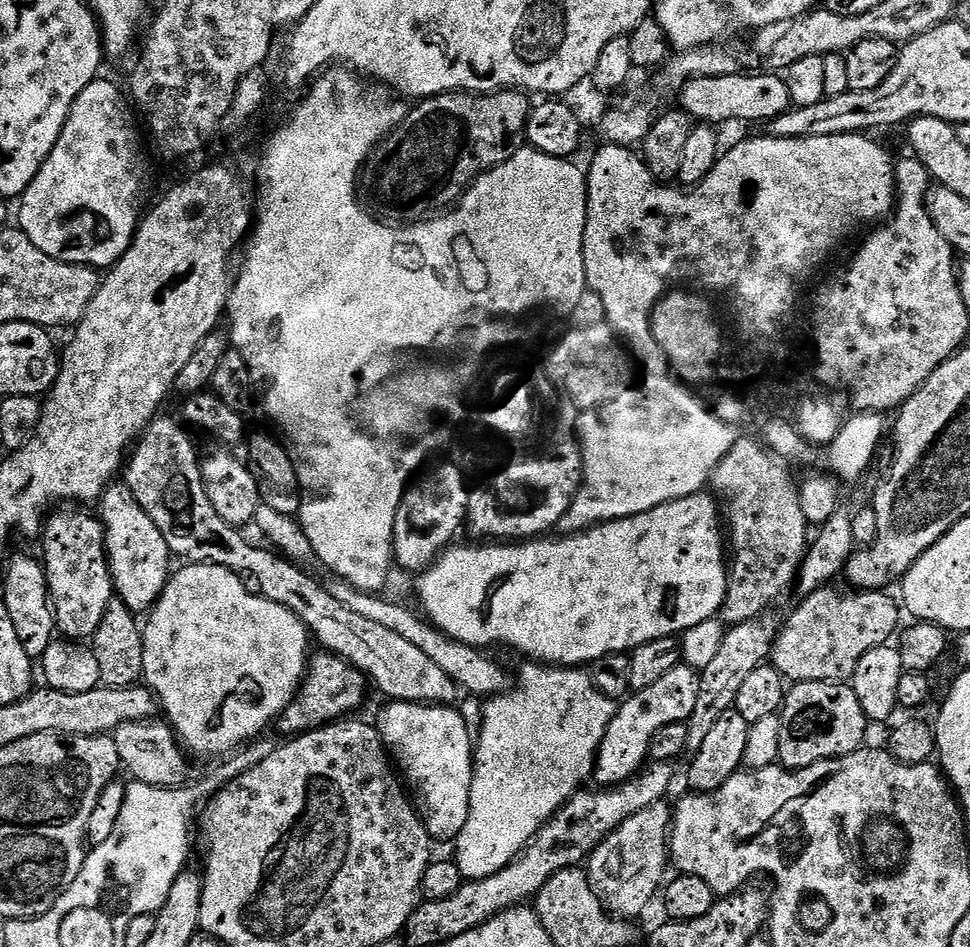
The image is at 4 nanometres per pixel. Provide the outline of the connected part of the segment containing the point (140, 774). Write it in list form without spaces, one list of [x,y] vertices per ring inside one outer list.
[[[153,718],[130,722],[117,728],[114,739],[118,746],[118,758],[123,771],[128,771],[133,781],[163,788],[183,788],[193,779],[189,753],[182,747],[171,727],[164,722],[159,724],[158,721],[159,719]]]

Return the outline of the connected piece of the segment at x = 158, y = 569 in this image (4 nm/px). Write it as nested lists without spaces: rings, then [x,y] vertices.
[[[127,483],[109,484],[98,501],[98,507],[98,519],[104,526],[104,549],[108,551],[108,569],[112,575],[115,595],[130,611],[147,614],[159,602],[174,564],[174,557],[166,546],[166,538],[162,538],[162,530],[150,522],[150,514],[138,506],[138,498],[134,498]]]

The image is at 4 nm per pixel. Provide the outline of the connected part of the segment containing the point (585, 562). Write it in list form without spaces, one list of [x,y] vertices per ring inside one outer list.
[[[705,490],[690,494],[686,498],[672,500],[669,504],[663,504],[654,510],[634,514],[625,520],[611,520],[583,532],[561,535],[559,537],[561,540],[533,538],[523,542],[457,543],[455,546],[445,548],[430,567],[419,573],[417,580],[420,581],[416,584],[416,592],[420,595],[419,607],[429,624],[433,624],[438,631],[446,633],[450,638],[469,644],[471,648],[492,650],[495,644],[501,644],[504,648],[513,648],[514,651],[521,652],[524,658],[532,662],[549,666],[588,666],[593,660],[606,654],[619,652],[628,654],[646,642],[654,642],[667,636],[679,637],[680,632],[691,633],[692,628],[698,626],[698,622],[713,619],[723,609],[724,599],[728,594],[730,568],[726,563],[726,536],[725,533],[724,536],[720,533],[720,524],[722,528],[721,505],[711,491]]]

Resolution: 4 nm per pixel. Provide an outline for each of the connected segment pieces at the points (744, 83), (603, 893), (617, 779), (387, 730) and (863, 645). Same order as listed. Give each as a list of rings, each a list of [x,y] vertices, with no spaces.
[[[764,74],[768,76],[719,76],[718,78],[694,78],[684,83],[684,87],[679,89],[679,107],[692,117],[693,121],[703,122],[713,126],[728,124],[731,120],[764,120],[770,122],[778,118],[783,112],[789,111],[793,107],[791,96],[788,93],[786,79],[780,74]]]
[[[659,800],[654,806],[646,806],[646,810],[638,810],[638,814],[619,824],[588,857],[588,881],[612,915],[637,918],[651,906],[655,896],[657,899],[666,880],[664,871],[670,868],[669,833],[673,809],[671,803]]]
[[[680,663],[670,670],[654,686],[646,686],[641,692],[633,691],[617,707],[610,726],[606,726],[606,734],[600,743],[596,755],[594,780],[600,786],[625,784],[649,763],[650,744],[654,742],[654,734],[662,730],[662,726],[682,724],[691,720],[698,706],[698,690],[700,689],[700,672],[687,663]]]
[[[393,700],[385,705],[378,719],[380,737],[391,759],[398,765],[403,779],[416,787],[421,800],[419,803],[425,804],[422,819],[428,835],[436,842],[454,842],[462,834],[462,826],[466,826],[466,818],[470,814],[473,733],[472,736],[468,733],[463,714],[455,712],[452,706],[411,704],[405,700]]]
[[[836,586],[820,588],[814,594],[803,597],[800,605],[789,614],[788,620],[783,621],[780,635],[776,637],[776,647],[772,649],[770,663],[779,670],[788,682],[833,682],[851,681],[854,670],[858,670],[858,662],[862,662],[862,654],[870,654],[870,650],[883,648],[889,643],[892,635],[897,635],[900,624],[902,608],[888,597],[887,591],[878,592],[861,591],[856,596],[847,596],[839,592]]]

